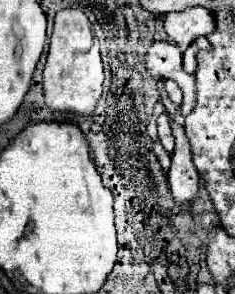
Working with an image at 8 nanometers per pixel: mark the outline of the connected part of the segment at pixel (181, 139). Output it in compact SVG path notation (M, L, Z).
M171 120L171 128L175 134L175 150L171 154L171 170L169 170L171 194L179 206L187 206L199 198L199 174L191 162L189 140L183 132L183 126Z

